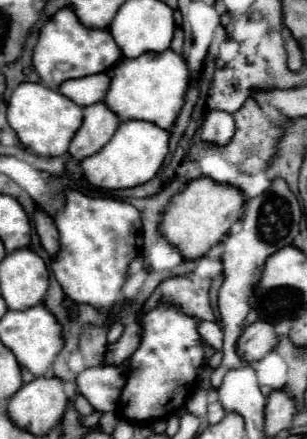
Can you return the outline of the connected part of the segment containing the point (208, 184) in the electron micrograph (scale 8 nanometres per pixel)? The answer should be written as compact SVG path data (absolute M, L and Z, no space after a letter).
M207 176L191 180L181 194L173 196L169 210L163 214L161 220L161 234L171 244L175 244L175 248L179 248L183 258L201 258L215 242L221 242L229 234L231 226L241 218L243 204L243 192L237 186L219 184Z

